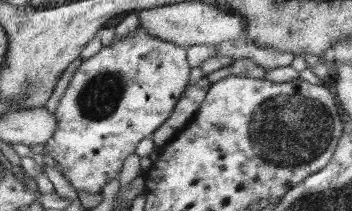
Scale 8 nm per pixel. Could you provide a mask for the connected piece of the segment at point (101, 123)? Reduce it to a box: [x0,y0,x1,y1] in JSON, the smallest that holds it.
[44,27,190,194]

